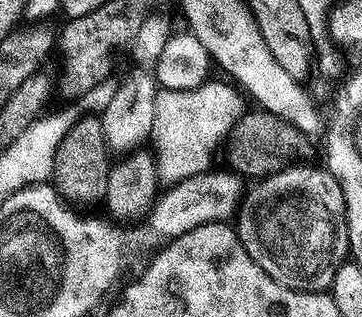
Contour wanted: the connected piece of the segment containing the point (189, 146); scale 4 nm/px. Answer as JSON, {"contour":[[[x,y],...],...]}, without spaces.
{"contour":[[[209,80],[190,91],[158,90],[150,142],[154,144],[152,148],[159,179],[178,181],[205,173],[211,167],[214,150],[217,146],[219,149],[246,110],[241,91],[235,85],[224,82]]]}

